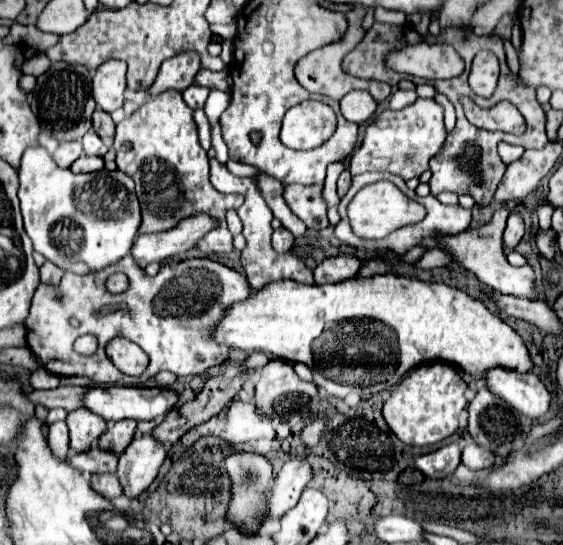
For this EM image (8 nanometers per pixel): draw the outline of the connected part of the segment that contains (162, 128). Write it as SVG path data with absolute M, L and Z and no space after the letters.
M164 91L154 99L148 99L134 115L122 119L116 125L114 137L116 165L128 173L136 183L136 195L142 205L140 233L160 233L176 227L182 219L206 213L220 221L196 247L210 253L234 251L232 233L226 227L226 213L238 209L244 203L242 195L224 195L210 185L208 155L198 141L192 109L182 99L180 91Z

